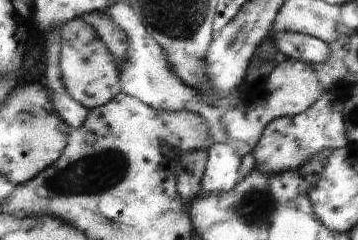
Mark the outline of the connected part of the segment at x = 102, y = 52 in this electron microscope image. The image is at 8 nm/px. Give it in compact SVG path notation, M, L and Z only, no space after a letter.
M78 17L68 22L68 26L64 26L60 36L62 36L62 44L58 54L58 70L60 70L62 86L68 92L68 96L88 110L113 101L122 89L118 63L107 44L96 35L94 28Z

